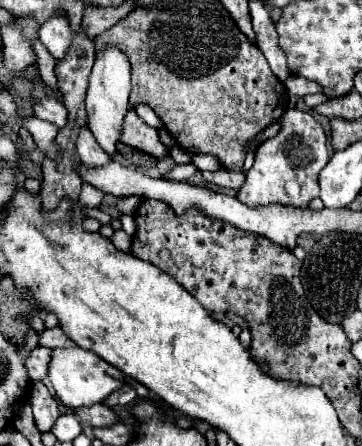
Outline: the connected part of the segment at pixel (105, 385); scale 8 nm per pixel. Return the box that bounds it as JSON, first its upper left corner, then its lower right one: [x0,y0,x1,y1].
[48,342,124,410]

